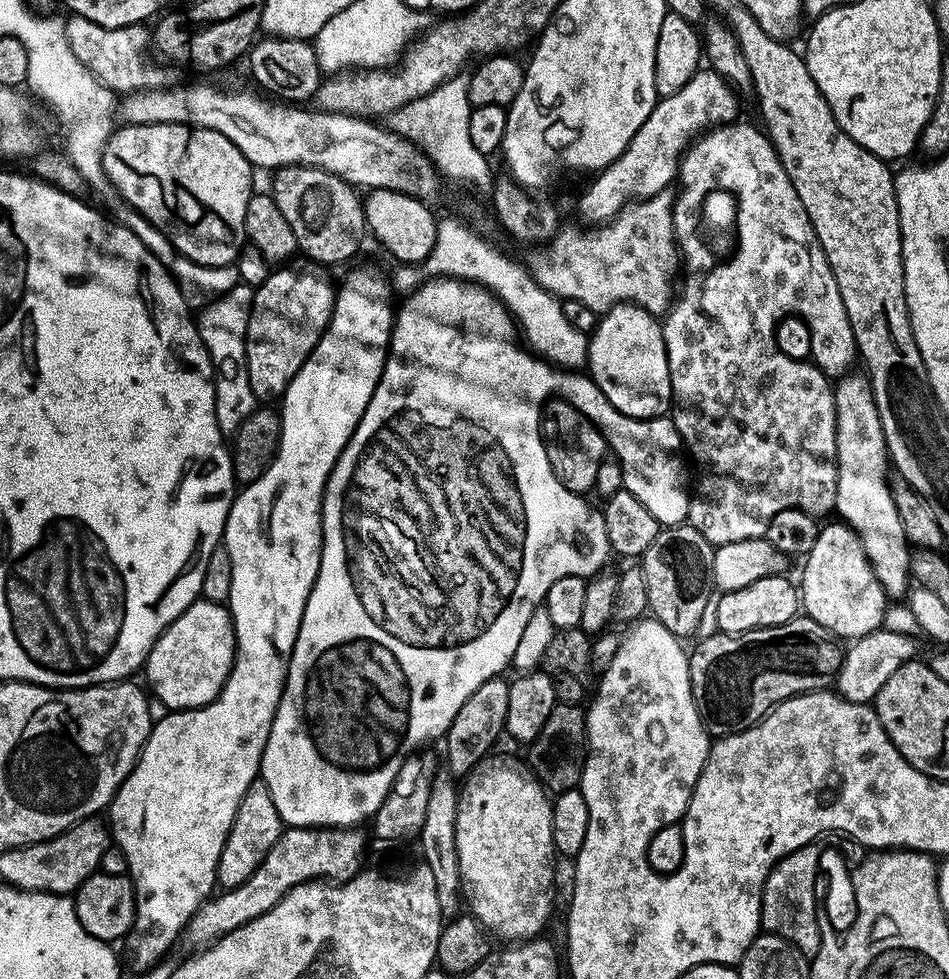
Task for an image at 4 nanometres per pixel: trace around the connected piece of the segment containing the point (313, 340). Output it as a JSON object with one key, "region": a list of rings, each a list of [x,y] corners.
{"region":[[[280,266],[269,271],[266,282],[254,289],[252,307],[249,310],[249,322],[245,330],[245,364],[250,374],[250,390],[260,402],[276,402],[283,397],[294,374],[298,374],[306,358],[315,350],[320,335],[332,321],[332,307],[336,304],[337,294],[334,284],[332,288],[326,277],[319,276],[308,268],[292,267]]]}

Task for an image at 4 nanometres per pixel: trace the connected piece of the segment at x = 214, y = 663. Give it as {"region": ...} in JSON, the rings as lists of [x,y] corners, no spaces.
{"region":[[[197,598],[154,642],[142,672],[148,675],[151,695],[162,698],[169,710],[200,708],[224,688],[235,657],[236,635],[227,607]]]}

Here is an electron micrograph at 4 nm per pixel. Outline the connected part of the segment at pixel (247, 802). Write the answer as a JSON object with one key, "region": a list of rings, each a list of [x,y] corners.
{"region":[[[257,778],[246,786],[246,794],[242,794],[242,802],[238,802],[238,810],[234,814],[234,822],[230,826],[230,834],[222,846],[222,854],[218,858],[216,867],[216,883],[221,889],[237,888],[242,882],[258,870],[262,858],[278,842],[280,833],[285,825],[274,806],[274,798],[270,798],[270,790],[262,778]]]}

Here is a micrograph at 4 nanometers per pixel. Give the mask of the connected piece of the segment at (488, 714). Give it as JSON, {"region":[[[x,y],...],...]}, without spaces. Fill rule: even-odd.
{"region":[[[503,675],[490,678],[462,702],[458,714],[454,714],[454,722],[450,722],[448,731],[443,737],[444,756],[448,759],[447,771],[453,777],[463,778],[478,766],[478,762],[493,751],[492,743],[499,736],[505,735],[506,709],[510,698],[509,681]]]}

